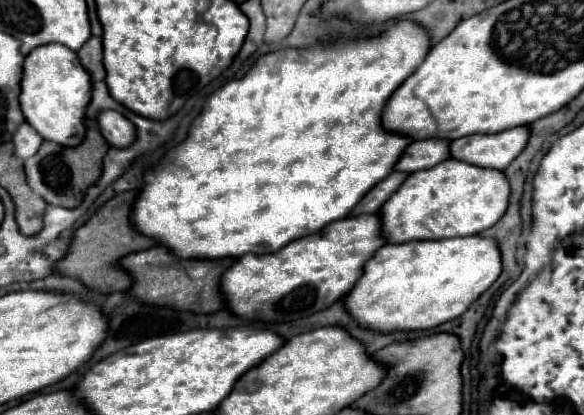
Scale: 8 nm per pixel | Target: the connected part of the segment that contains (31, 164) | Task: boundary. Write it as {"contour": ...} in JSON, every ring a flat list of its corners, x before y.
{"contour":[[86,118,86,140,80,146,60,148,56,154,48,154,46,158,42,158,42,150,40,150,40,154,36,154,24,162,28,184,36,194,40,194,52,206,78,208,86,196,86,190,100,180,102,158,108,154,108,148,110,146,108,146,108,142,104,142,98,122,92,118]]}

